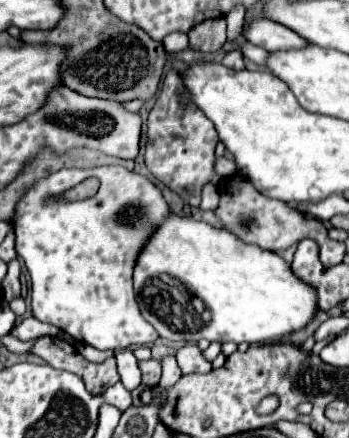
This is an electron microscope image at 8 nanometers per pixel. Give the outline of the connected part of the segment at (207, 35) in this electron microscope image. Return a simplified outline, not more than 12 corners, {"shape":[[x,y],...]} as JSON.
{"shape":[[225,18],[191,30],[191,48],[217,52],[225,44]]}

